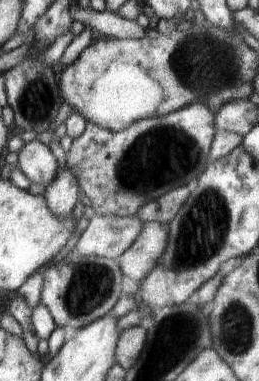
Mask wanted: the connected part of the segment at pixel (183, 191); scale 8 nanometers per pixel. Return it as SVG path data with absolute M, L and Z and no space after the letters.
M192 185L173 188L171 191L164 193L149 203L145 203L139 211L137 211L137 219L141 219L143 223L153 222L161 223L163 227L169 225L175 215L191 193Z

